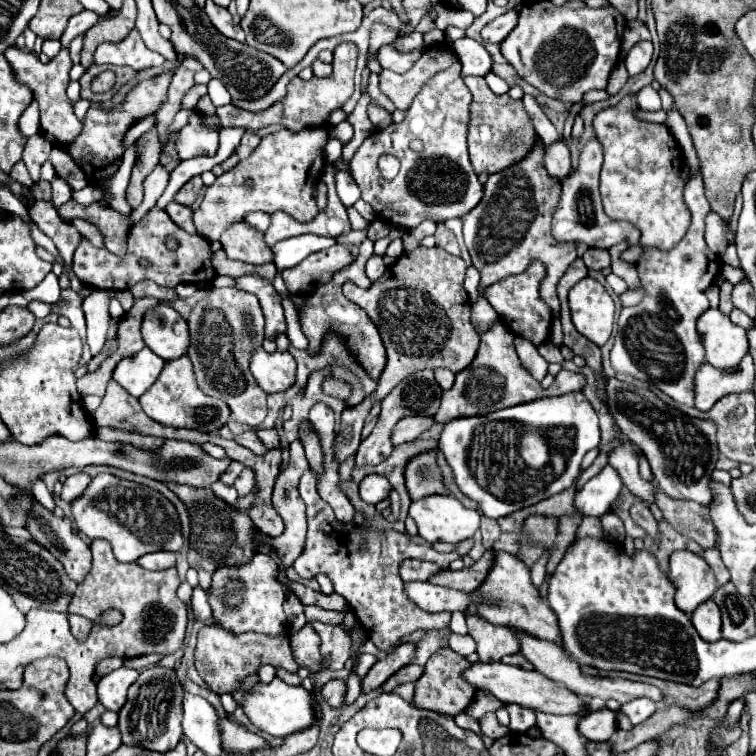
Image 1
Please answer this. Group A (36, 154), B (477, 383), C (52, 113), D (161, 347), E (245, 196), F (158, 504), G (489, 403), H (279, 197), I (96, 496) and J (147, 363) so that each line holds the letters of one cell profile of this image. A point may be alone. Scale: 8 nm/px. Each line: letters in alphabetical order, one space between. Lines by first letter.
A
B G
C
D
E H
F I
J

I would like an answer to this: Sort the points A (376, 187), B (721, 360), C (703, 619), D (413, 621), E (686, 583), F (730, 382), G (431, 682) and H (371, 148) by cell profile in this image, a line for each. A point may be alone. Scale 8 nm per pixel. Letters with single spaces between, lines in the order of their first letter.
A H
B
C
D
E
F
G

